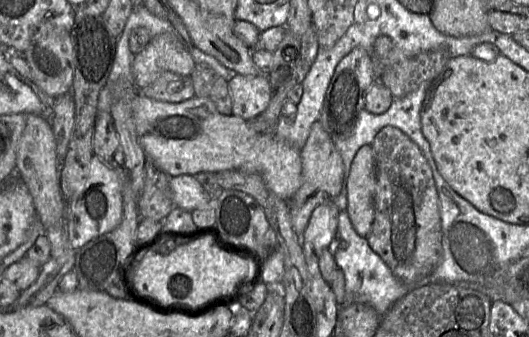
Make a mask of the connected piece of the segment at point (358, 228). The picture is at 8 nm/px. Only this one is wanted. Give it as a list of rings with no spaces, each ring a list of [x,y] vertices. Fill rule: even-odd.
[[[371,145],[362,146],[356,153],[347,180],[347,208],[356,233],[366,237],[374,220],[376,190],[375,159]]]

